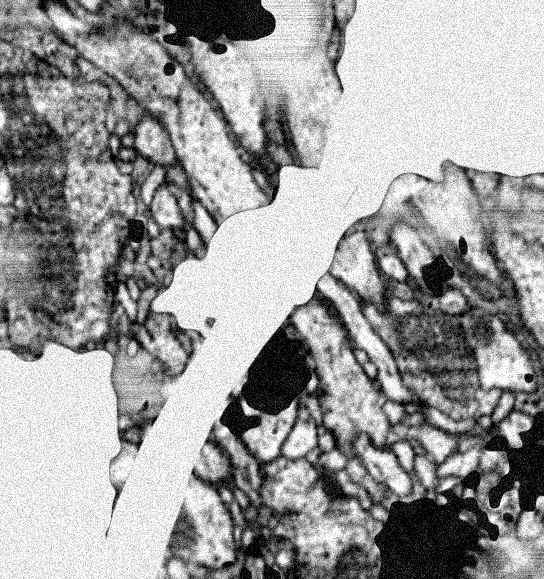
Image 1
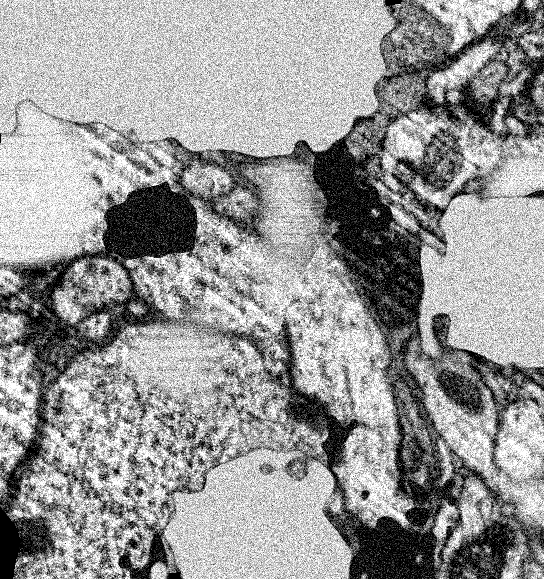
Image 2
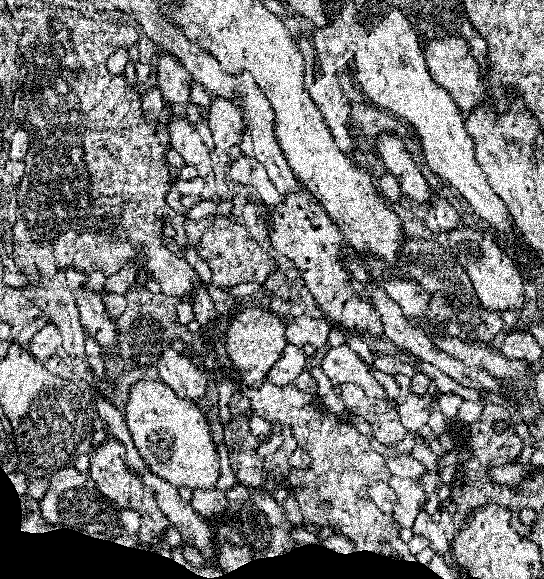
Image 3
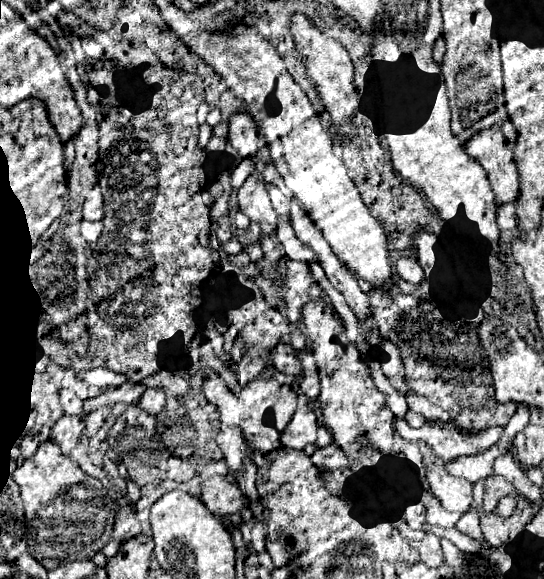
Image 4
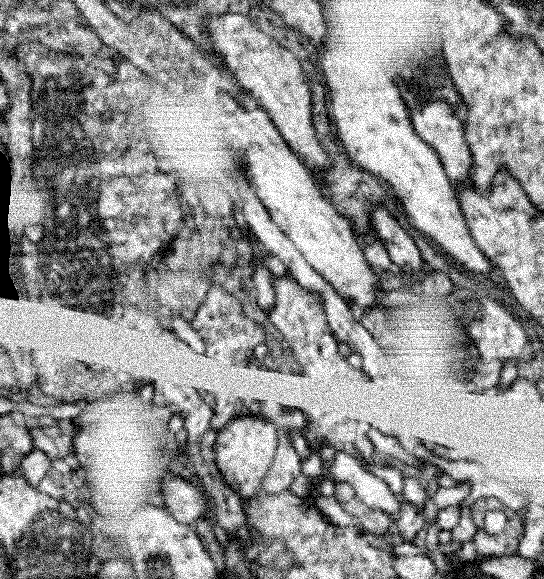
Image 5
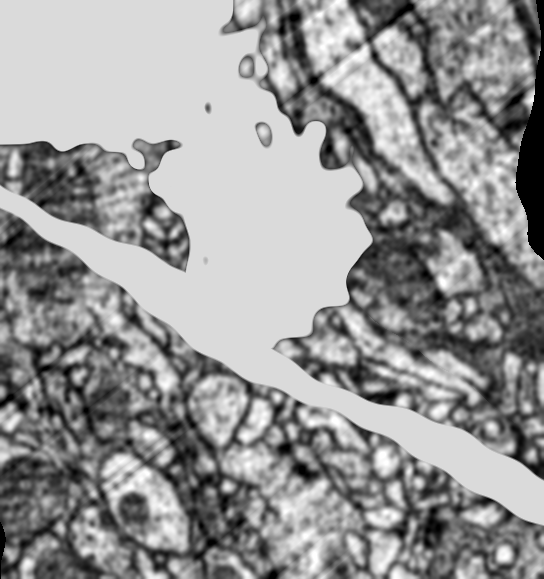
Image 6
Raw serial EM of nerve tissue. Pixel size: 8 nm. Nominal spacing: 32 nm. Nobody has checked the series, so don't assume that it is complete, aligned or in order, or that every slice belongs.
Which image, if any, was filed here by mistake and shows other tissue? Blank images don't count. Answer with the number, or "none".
2

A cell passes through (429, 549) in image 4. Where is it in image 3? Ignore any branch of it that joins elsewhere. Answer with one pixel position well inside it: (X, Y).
(404, 466)

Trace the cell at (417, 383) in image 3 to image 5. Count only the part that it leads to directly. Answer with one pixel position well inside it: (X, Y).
(413, 490)

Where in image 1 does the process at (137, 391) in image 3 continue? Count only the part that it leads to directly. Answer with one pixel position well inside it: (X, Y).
(191, 519)

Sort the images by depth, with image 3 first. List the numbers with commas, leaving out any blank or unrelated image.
3, 6, 5, 1, 4

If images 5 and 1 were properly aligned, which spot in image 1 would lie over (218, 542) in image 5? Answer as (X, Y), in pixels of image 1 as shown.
(237, 500)

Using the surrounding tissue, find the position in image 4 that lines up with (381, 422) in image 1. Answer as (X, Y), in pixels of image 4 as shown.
(386, 419)

